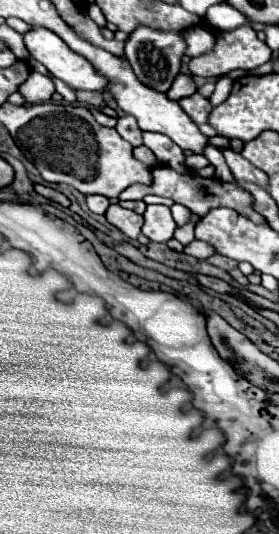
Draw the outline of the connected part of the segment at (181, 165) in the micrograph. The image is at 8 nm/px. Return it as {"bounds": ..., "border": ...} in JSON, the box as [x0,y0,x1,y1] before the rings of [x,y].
{"bounds":[143,132,187,173],"border":[[[143,132],[143,145],[147,145],[155,153],[159,163],[173,167],[179,173],[187,171],[183,149],[177,147],[177,143],[173,143],[166,135],[156,132]]]}

